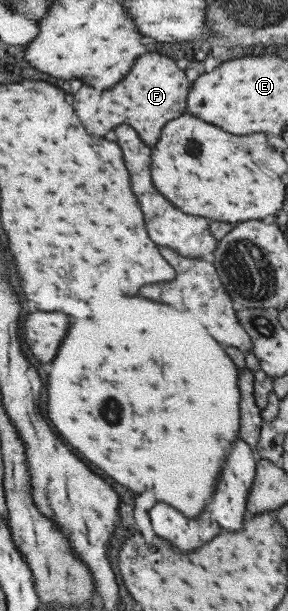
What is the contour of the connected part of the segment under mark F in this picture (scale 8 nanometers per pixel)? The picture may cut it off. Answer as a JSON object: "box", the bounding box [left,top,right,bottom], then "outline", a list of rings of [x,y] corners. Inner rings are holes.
{"box":[84,53,192,147],"outline":[[[158,53],[140,55],[140,59],[136,59],[136,63],[132,65],[128,77],[124,77],[124,81],[120,81],[114,89],[104,91],[104,95],[110,95],[110,103],[106,103],[98,113],[88,115],[90,123],[84,121],[84,127],[90,129],[92,135],[104,135],[110,129],[114,129],[116,125],[126,123],[138,131],[140,139],[148,147],[154,147],[160,139],[160,131],[164,125],[168,121],[188,113],[186,95],[190,91],[190,85],[192,83],[186,79],[184,71],[178,69],[170,57],[164,57]],[[114,95],[120,95],[126,99],[126,103],[124,103],[124,107],[120,107],[120,111],[118,111],[118,103],[112,99]]]}

